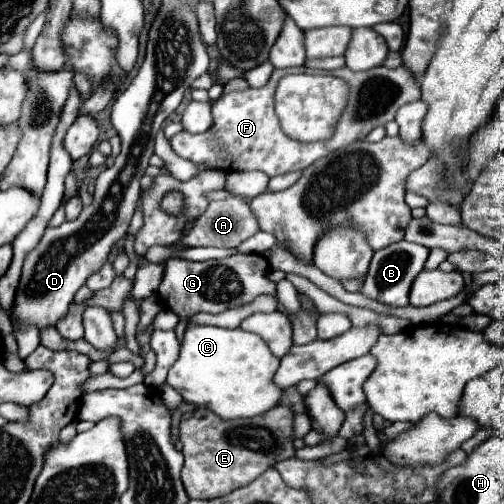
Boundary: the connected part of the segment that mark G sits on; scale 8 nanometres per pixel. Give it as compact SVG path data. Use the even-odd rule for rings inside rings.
M236 253L228 259L216 261L186 261L186 259L168 259L164 265L162 283L156 291L158 301L172 309L180 317L192 317L194 313L222 313L232 307L250 303L262 293L276 293L276 285L268 279L268 259L258 253L242 255Z

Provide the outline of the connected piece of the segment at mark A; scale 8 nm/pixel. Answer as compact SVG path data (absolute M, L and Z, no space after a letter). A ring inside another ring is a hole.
M228 197L224 201L210 201L208 209L198 217L192 231L180 239L186 247L238 247L242 241L258 231L258 221L246 201L240 197Z

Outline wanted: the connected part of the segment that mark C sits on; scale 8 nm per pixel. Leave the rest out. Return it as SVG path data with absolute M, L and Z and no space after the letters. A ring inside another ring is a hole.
M186 325L182 345L180 345L180 357L168 371L168 385L174 387L186 403L210 409L222 419L256 417L256 415L266 413L280 401L282 389L278 389L272 381L278 365L280 365L280 359L270 353L266 343L256 333L242 331L240 327L224 329L224 327L214 327L214 325Z

